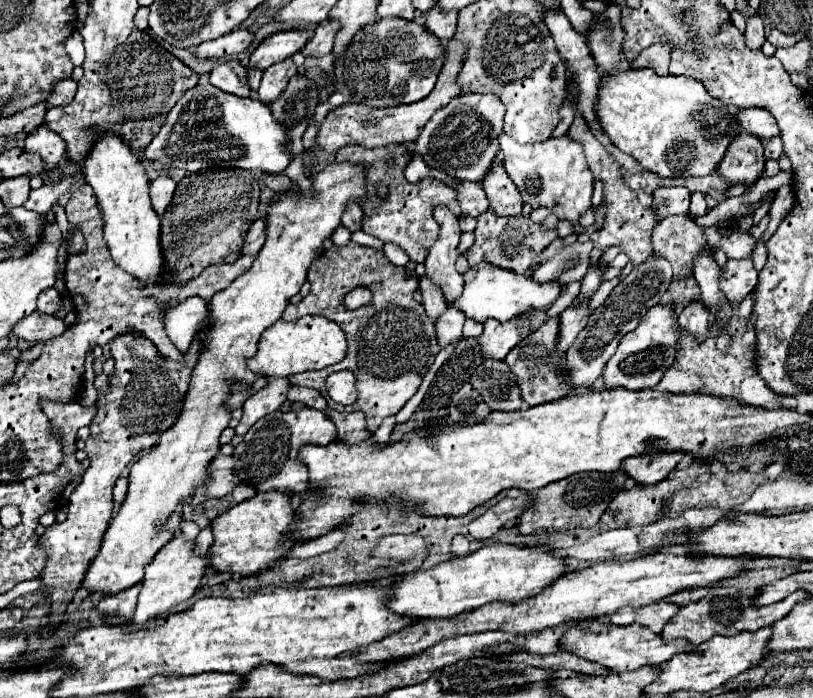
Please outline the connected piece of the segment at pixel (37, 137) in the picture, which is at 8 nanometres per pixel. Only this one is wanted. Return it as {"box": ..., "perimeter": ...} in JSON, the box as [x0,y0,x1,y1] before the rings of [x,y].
{"box":[26,124,66,168],"perimeter":[[[44,124],[38,126],[36,130],[32,130],[26,138],[26,152],[40,152],[40,156],[46,160],[46,164],[52,168],[60,162],[60,158],[66,152],[66,142],[56,134],[50,132],[50,128],[46,128]]]}

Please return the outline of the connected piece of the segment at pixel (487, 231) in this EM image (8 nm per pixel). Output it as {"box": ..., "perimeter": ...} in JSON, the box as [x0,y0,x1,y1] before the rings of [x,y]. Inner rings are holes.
{"box":[466,208,558,274],"perimeter":[[[492,208],[482,212],[476,218],[476,222],[478,222],[476,230],[474,230],[476,242],[466,254],[470,266],[480,264],[480,262],[490,262],[498,268],[506,268],[516,274],[524,274],[528,270],[528,266],[532,264],[534,256],[538,252],[542,252],[544,248],[548,248],[550,242],[558,238],[556,228],[544,228],[542,222],[532,222],[528,216],[514,216],[514,218],[498,216]]]}

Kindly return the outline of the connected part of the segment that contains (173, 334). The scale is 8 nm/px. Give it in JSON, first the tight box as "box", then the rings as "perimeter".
{"box":[164,298,208,352],"perimeter":[[[188,298],[176,308],[166,308],[164,312],[166,332],[180,352],[186,352],[196,336],[204,340],[206,318],[208,318],[208,304],[202,298]]]}

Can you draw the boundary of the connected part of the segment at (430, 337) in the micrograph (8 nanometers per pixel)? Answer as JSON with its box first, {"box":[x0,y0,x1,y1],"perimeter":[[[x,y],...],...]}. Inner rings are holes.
{"box":[282,242,440,432],"perimeter":[[[348,242],[346,246],[332,246],[324,250],[308,270],[310,294],[302,298],[300,304],[288,306],[282,314],[284,320],[298,320],[306,314],[318,314],[328,320],[334,320],[348,338],[348,354],[346,360],[336,364],[334,368],[324,368],[322,372],[302,372],[302,376],[292,376],[290,382],[296,386],[316,388],[328,402],[330,408],[338,412],[366,412],[368,430],[376,432],[384,418],[398,414],[404,404],[416,394],[422,378],[434,364],[434,358],[440,352],[436,342],[434,322],[426,316],[426,310],[420,302],[414,300],[414,292],[418,288],[416,272],[408,274],[406,268],[394,266],[382,250],[368,248],[356,242]],[[354,288],[372,290],[372,302],[360,306],[358,310],[348,310],[344,306],[344,296]],[[354,366],[356,388],[360,392],[356,404],[340,406],[336,404],[324,386],[326,378],[338,370],[350,370]]]}

